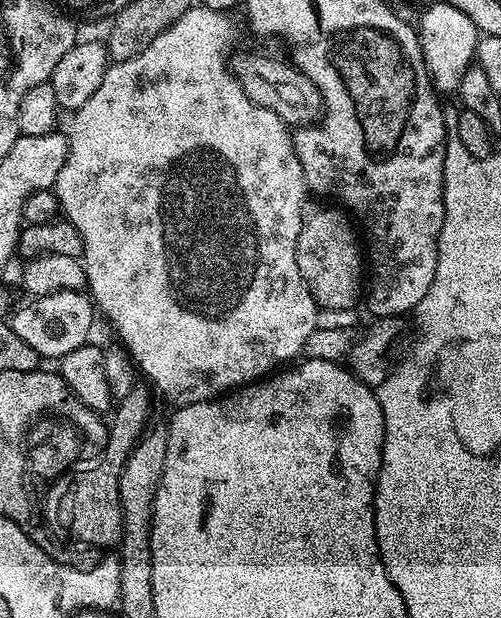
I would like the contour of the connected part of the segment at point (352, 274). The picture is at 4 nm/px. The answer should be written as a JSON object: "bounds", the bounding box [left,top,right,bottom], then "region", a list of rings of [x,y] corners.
{"bounds":[296,202,364,313],"region":[[[307,202],[302,205],[302,225],[296,238],[296,266],[300,266],[300,278],[305,282],[310,297],[317,302],[319,309],[336,310],[345,313],[354,303],[359,303],[364,288],[364,248],[353,219],[341,207],[325,208],[325,203]]]}

